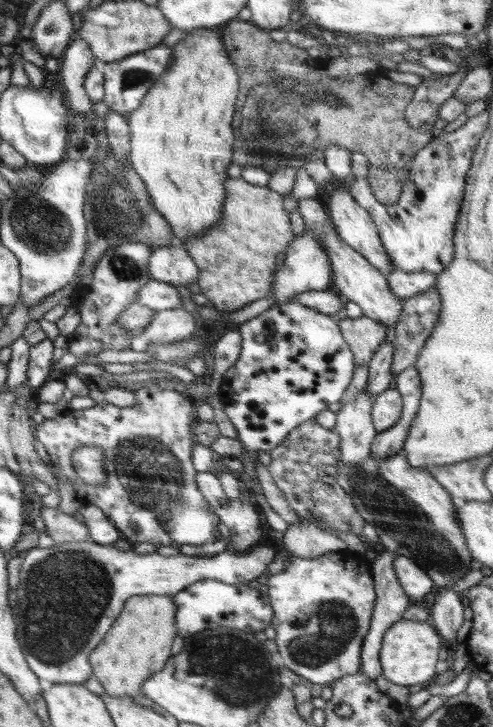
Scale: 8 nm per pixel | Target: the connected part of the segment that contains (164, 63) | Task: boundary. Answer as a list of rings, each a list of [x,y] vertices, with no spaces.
[[[164,44],[150,50],[130,54],[116,62],[102,64],[101,69],[104,76],[104,98],[102,101],[110,111],[122,116],[132,113],[142,103],[146,91],[154,85],[154,81],[160,79],[160,75],[166,71],[166,67],[170,64],[171,48]]]

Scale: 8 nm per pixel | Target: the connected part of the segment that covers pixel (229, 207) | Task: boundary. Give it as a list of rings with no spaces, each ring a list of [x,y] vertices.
[[[229,177],[224,181],[224,186],[226,198],[221,220],[204,235],[192,237],[180,245],[185,247],[198,268],[197,284],[200,286],[200,292],[210,300],[210,305],[216,310],[228,313],[272,293],[274,271],[277,269],[276,258],[280,252],[286,251],[295,236],[290,226],[290,213],[284,208],[283,193],[279,189],[272,185],[253,185],[242,180],[242,177]]]

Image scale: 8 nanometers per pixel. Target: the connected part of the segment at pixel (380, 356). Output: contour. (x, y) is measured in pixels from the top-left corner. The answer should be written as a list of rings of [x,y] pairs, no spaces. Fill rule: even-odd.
[[[386,340],[380,343],[376,353],[368,365],[368,382],[366,391],[374,397],[390,388],[392,382],[392,361],[394,358],[394,345]]]

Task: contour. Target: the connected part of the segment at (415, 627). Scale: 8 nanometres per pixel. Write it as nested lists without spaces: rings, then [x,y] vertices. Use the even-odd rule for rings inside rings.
[[[400,620],[394,623],[384,633],[382,639],[379,659],[383,677],[405,687],[414,684],[427,685],[438,674],[435,670],[440,646],[442,646],[442,637],[427,622]]]

